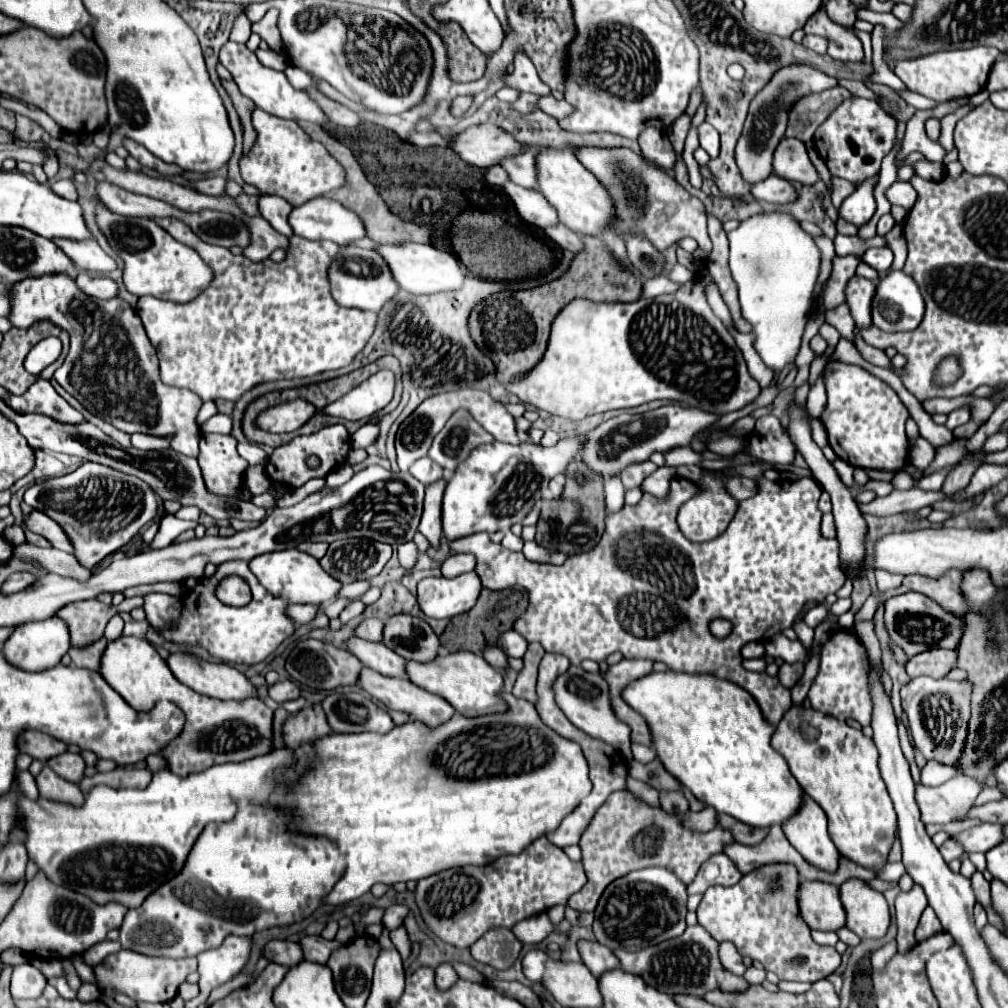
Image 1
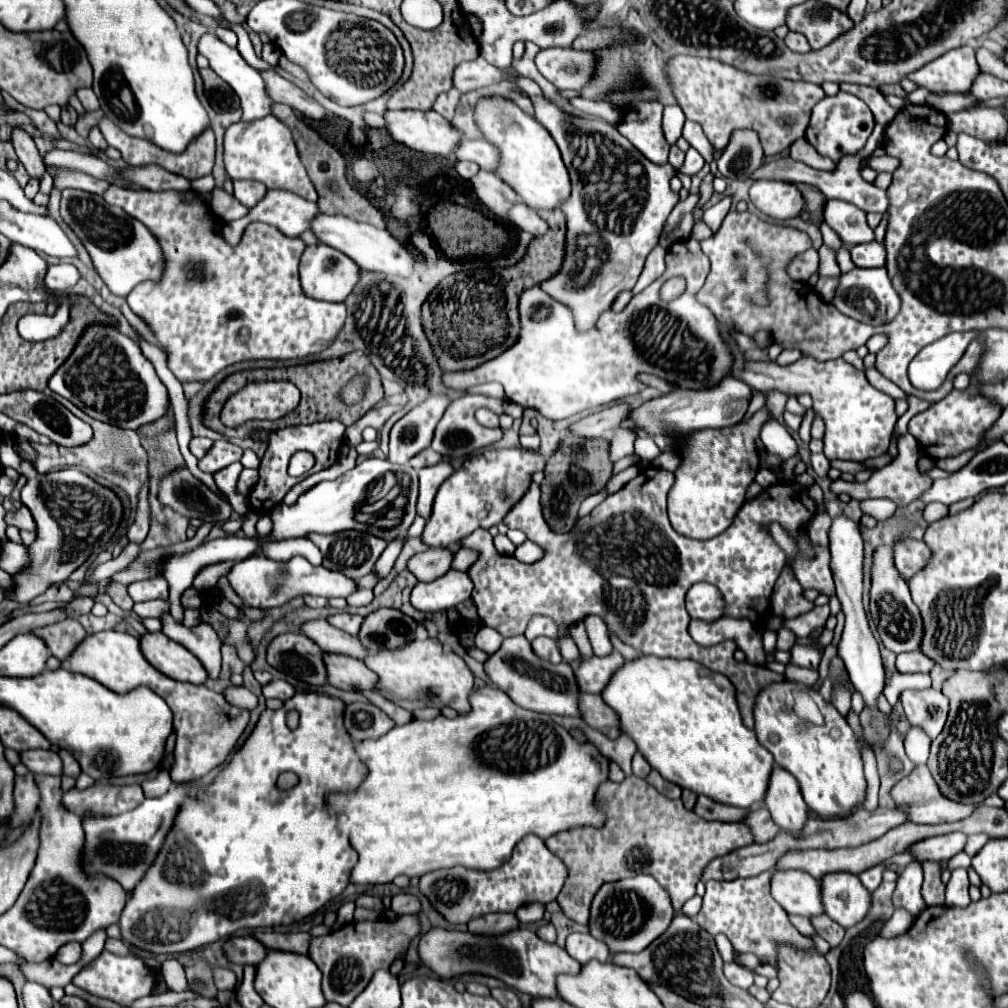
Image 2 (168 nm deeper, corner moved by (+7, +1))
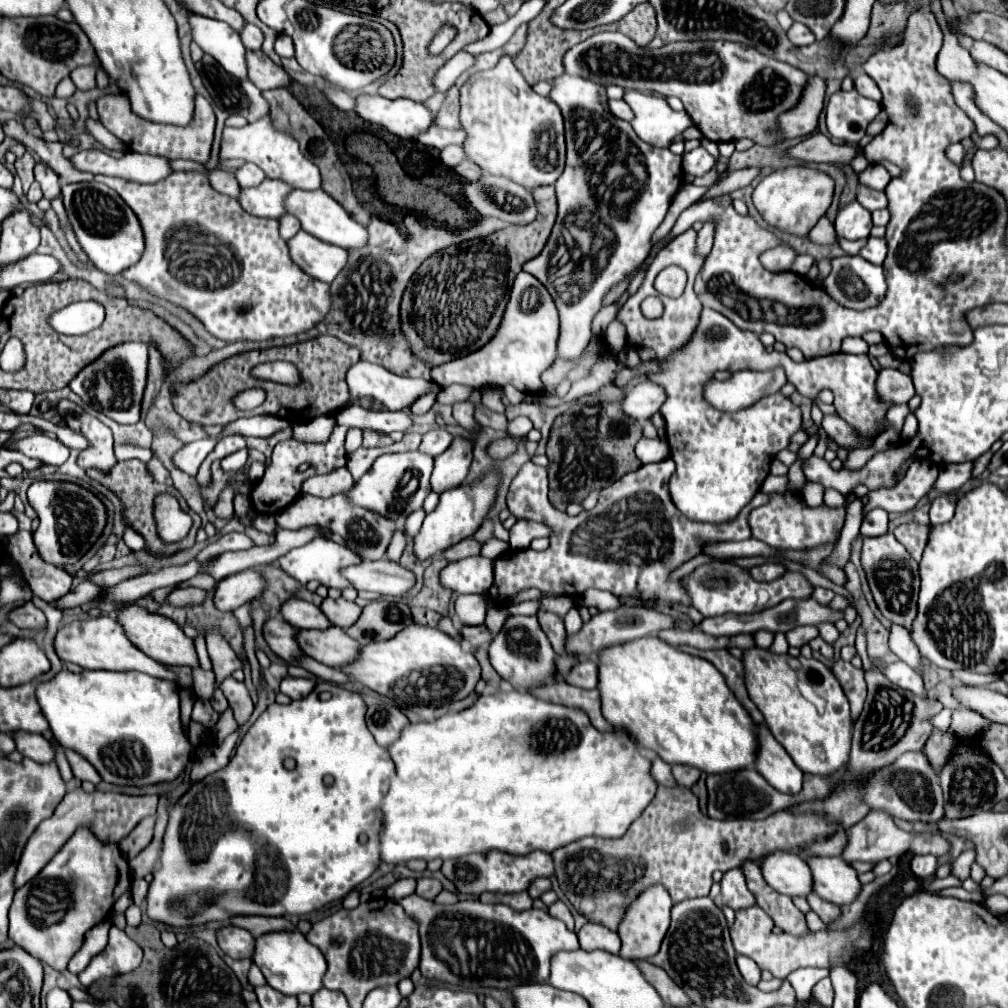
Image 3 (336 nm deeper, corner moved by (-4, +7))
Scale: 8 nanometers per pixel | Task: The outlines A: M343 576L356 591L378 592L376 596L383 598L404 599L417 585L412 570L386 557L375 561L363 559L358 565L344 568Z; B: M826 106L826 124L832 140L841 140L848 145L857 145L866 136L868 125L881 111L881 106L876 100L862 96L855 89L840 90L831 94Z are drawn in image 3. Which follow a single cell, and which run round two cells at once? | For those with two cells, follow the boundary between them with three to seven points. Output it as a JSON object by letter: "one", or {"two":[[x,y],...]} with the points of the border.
{"A":"one","B":"one"}

